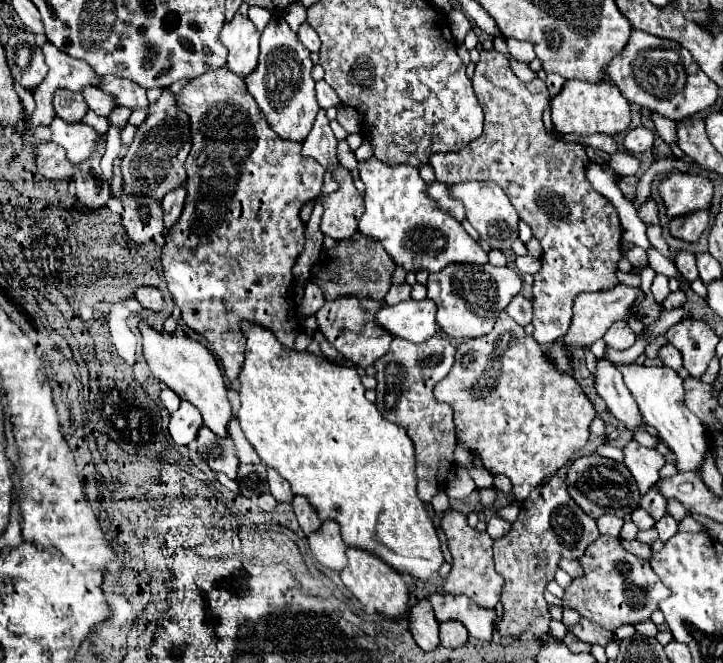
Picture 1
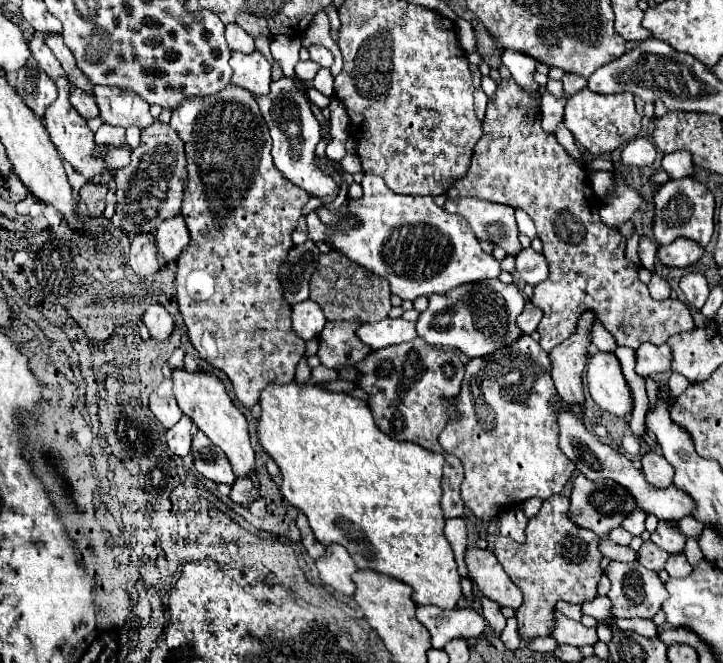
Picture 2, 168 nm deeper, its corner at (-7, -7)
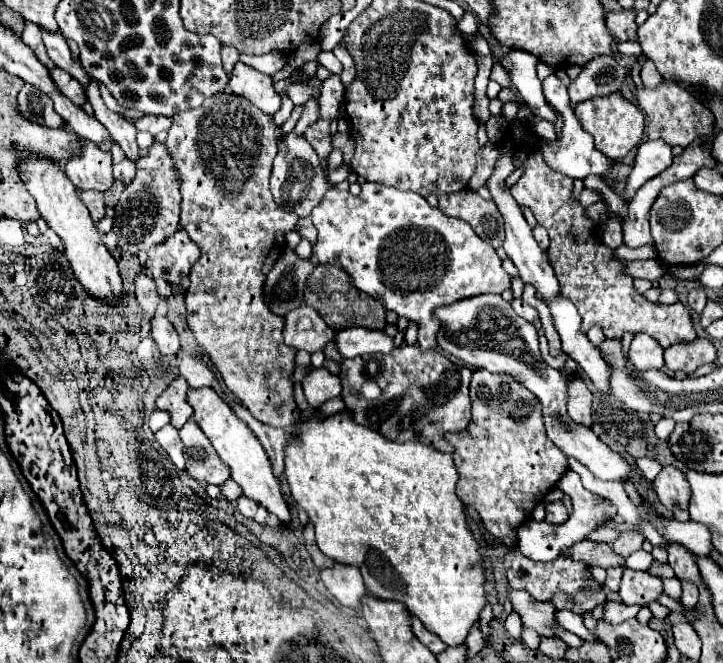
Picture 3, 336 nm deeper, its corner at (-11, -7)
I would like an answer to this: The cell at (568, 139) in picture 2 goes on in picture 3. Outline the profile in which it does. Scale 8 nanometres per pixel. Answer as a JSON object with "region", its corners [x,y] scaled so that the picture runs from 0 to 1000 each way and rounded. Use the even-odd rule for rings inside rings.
{"region":[[[664,50],[664,59],[658,59],[658,77],[664,77],[664,83],[680,86],[683,92],[689,92],[700,104],[708,128],[716,134],[728,164],[733,164],[739,176],[755,179],[761,186],[769,186],[772,170],[752,149],[750,125],[747,125],[747,119],[741,113],[741,98],[744,98],[741,86],[736,86],[728,77],[716,77],[716,74],[700,80],[697,86],[686,86],[680,80],[680,74],[678,74],[675,59],[667,50]]]}

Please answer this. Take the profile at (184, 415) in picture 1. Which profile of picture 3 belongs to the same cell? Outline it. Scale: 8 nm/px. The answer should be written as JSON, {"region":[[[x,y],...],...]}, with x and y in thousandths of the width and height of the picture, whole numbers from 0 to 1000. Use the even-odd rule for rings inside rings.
{"region":[[[230,641],[221,650],[216,650],[216,665],[224,671],[224,677],[232,683],[238,698],[246,707],[254,707],[254,671],[249,668],[246,647],[241,641]]]}

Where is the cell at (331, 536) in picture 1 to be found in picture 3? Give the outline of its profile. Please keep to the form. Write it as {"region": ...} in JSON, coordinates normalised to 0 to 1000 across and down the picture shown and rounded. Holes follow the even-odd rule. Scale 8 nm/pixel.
{"region":[[[462,849],[462,855],[445,858],[443,870],[445,870],[445,879],[454,885],[454,891],[473,913],[487,919],[498,916],[498,903],[506,897],[506,885],[492,855],[476,855],[476,849]]]}

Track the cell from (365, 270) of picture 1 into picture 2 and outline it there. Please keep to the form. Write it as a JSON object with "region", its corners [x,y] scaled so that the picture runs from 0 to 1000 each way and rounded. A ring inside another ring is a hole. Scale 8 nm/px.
{"region":[[[465,379],[443,385],[440,403],[429,421],[429,451],[445,463],[454,484],[520,487],[534,481],[542,466],[537,424],[509,415],[509,409],[498,409],[492,397],[481,397],[481,391],[476,391],[476,385],[465,385]]]}

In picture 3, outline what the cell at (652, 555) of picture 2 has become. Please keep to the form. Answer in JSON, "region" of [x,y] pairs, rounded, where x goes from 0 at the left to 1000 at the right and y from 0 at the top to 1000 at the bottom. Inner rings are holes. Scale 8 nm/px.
{"region":[[[905,846],[905,849],[899,852],[896,864],[907,867],[907,870],[916,870],[916,873],[921,873],[921,870],[932,870],[929,855],[924,855],[924,849],[910,849],[910,846]]]}

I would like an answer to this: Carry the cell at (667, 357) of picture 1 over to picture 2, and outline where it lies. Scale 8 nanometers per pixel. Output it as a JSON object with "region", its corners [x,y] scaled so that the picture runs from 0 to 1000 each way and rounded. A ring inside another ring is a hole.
{"region":[[[888,517],[880,526],[880,563],[885,569],[902,569],[907,563],[924,560],[929,532],[924,529],[924,520],[902,520],[902,517]]]}

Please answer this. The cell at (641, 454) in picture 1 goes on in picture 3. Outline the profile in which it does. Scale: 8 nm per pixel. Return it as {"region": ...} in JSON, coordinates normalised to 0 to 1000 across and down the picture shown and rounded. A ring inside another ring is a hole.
{"region":[[[918,701],[910,719],[905,722],[905,741],[918,765],[929,765],[941,759],[943,768],[952,765],[954,753],[954,732],[946,719],[946,713],[932,701]]]}

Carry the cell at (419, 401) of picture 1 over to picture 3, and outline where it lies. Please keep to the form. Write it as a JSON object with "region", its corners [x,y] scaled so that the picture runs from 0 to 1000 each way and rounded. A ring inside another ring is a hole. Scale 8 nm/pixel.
{"region":[[[578,517],[550,523],[537,535],[520,532],[520,535],[498,535],[492,541],[476,541],[470,551],[473,563],[473,602],[479,608],[479,617],[490,623],[490,632],[495,638],[503,638],[503,644],[512,644],[531,656],[534,662],[545,668],[562,668],[562,665],[581,665],[586,671],[598,671],[606,680],[625,683],[628,674],[614,662],[617,650],[639,650],[650,638],[650,599],[647,599],[647,578],[653,569],[653,557],[639,554],[611,535],[609,529],[581,529]],[[506,575],[517,575],[526,584],[523,602],[495,602],[498,584]]]}

